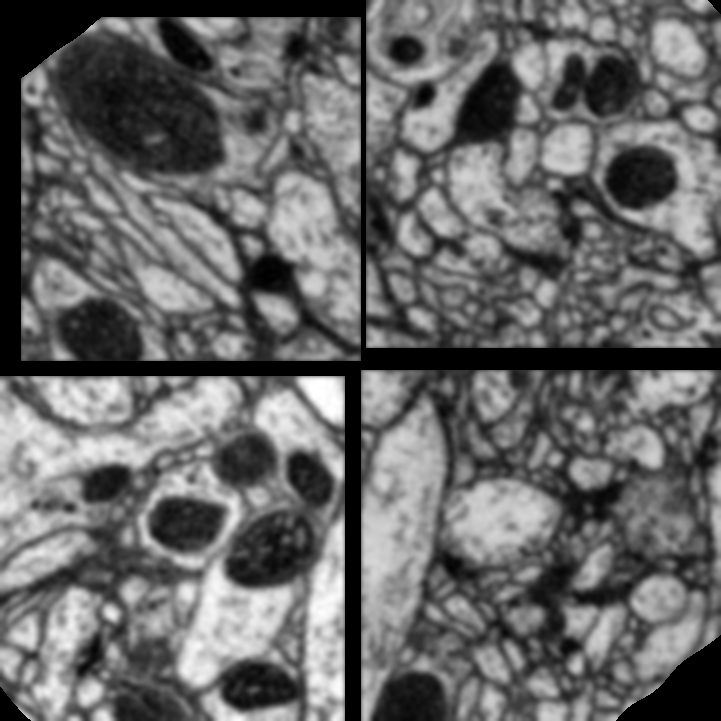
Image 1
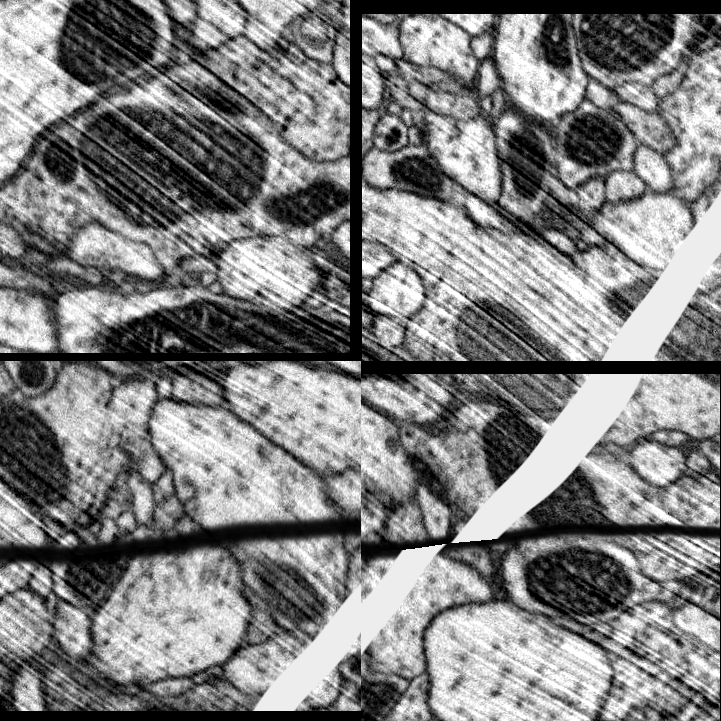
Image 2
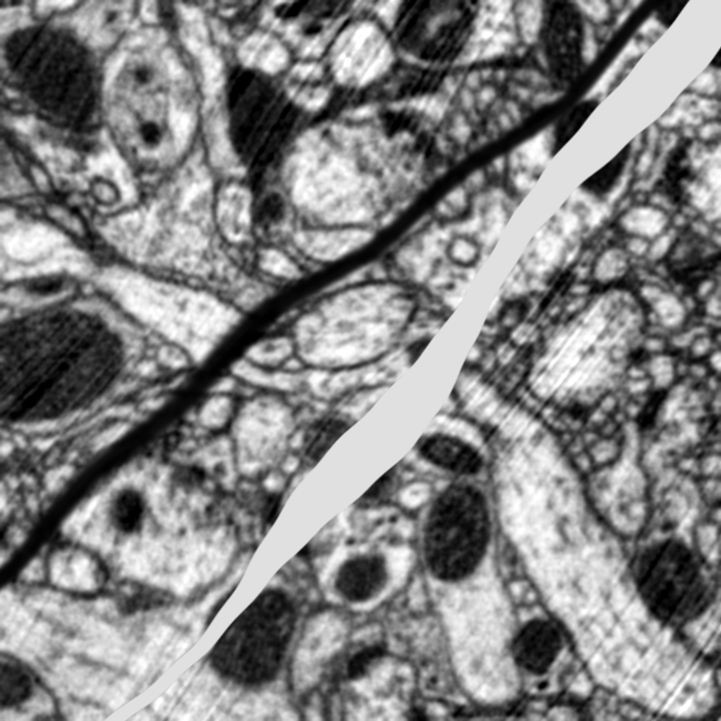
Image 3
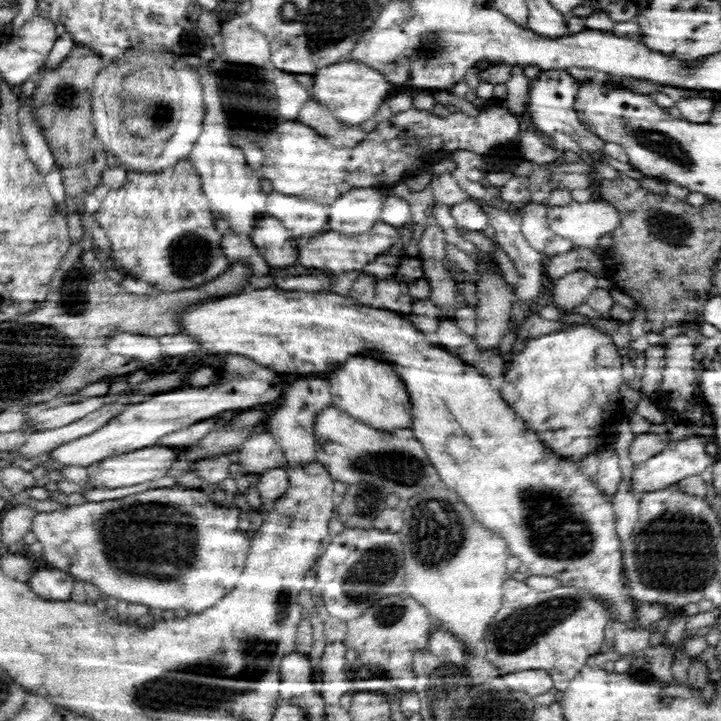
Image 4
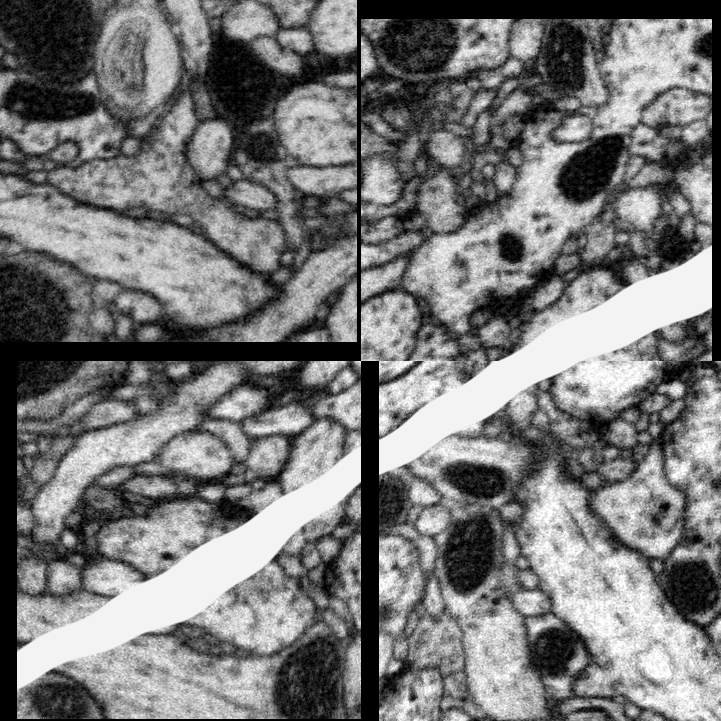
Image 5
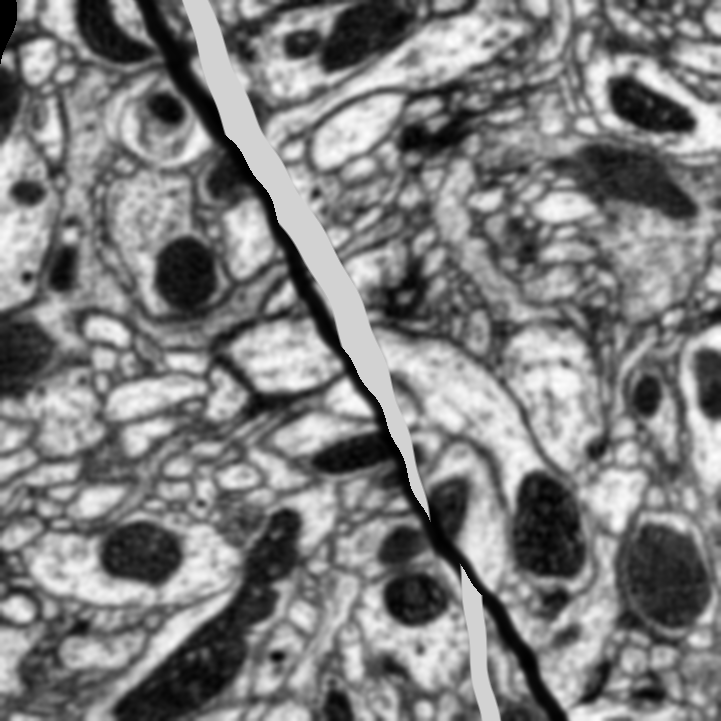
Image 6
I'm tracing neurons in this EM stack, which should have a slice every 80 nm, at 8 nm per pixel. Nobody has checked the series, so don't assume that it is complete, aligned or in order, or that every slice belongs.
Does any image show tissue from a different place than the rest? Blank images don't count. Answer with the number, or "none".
2

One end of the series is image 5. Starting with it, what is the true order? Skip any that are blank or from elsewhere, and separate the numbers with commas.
5, 3, 1, 4, 6

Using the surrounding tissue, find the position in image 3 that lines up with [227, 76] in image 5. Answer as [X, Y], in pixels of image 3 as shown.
[244, 113]

